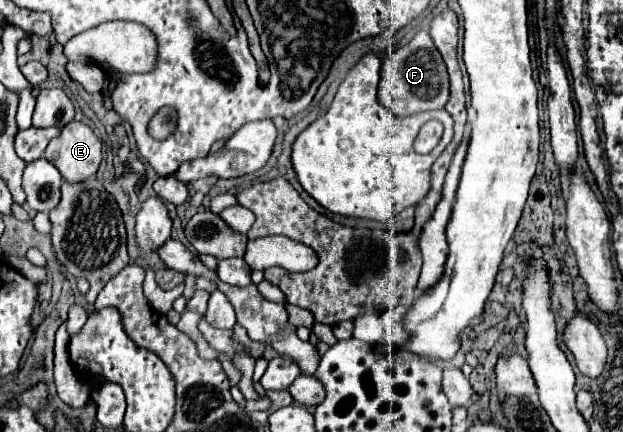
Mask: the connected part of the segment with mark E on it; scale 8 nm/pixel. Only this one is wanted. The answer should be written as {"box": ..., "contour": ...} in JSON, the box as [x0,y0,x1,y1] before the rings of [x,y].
{"box":[45,122,101,182],"contour":[[[69,122],[45,150],[45,158],[61,172],[67,182],[83,182],[101,164],[101,140],[83,122]]]}

